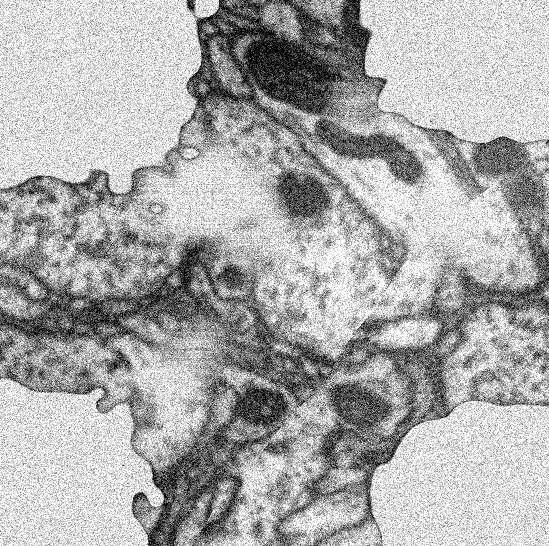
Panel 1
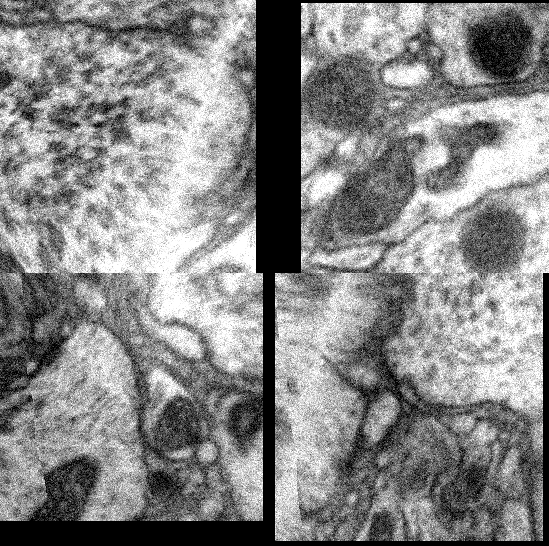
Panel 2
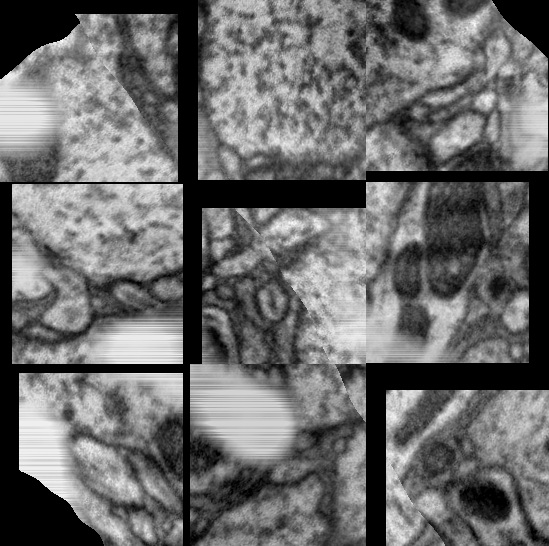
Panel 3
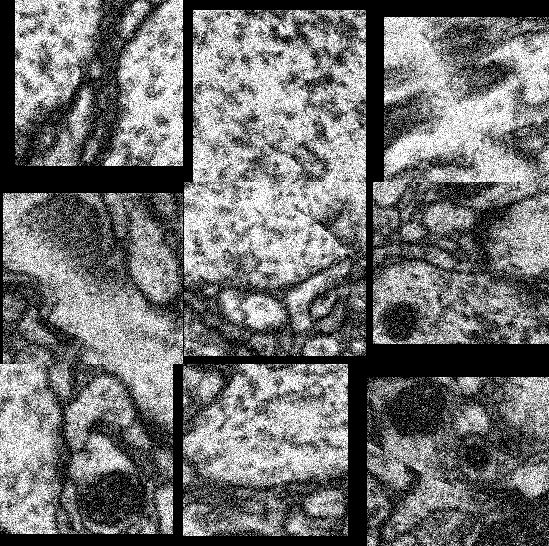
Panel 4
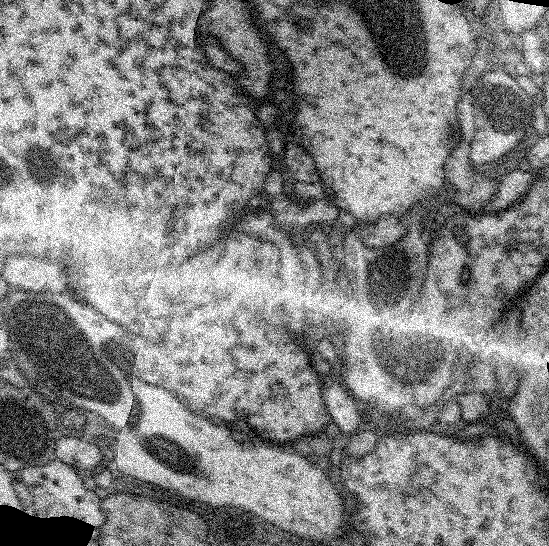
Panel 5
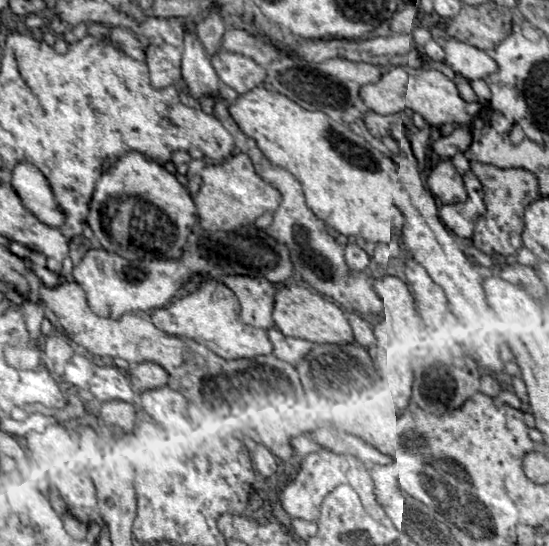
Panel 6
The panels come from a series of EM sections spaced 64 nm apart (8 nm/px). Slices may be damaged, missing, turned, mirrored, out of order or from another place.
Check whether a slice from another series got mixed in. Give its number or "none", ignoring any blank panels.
6

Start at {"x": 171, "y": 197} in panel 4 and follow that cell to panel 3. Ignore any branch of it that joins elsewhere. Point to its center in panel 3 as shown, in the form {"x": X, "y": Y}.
{"x": 140, "y": 523}

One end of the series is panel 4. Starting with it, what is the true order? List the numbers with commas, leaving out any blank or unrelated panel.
4, 3, 5, 1, 2

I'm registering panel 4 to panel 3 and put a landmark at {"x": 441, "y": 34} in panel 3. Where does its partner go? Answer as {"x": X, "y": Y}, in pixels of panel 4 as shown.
{"x": 392, "y": 296}

